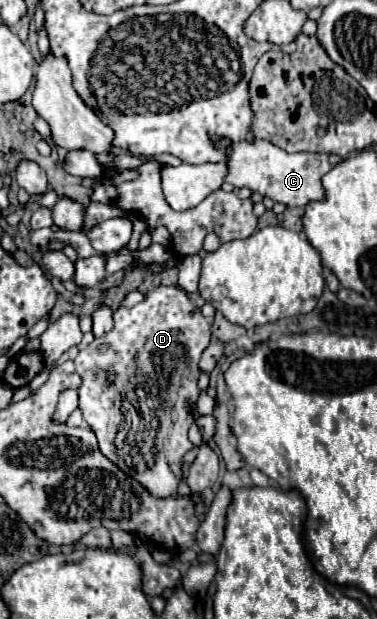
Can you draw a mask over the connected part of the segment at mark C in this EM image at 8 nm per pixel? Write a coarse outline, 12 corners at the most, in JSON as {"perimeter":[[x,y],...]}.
{"perimeter":[[232,142],[224,182],[302,208],[324,198],[326,154]]}

